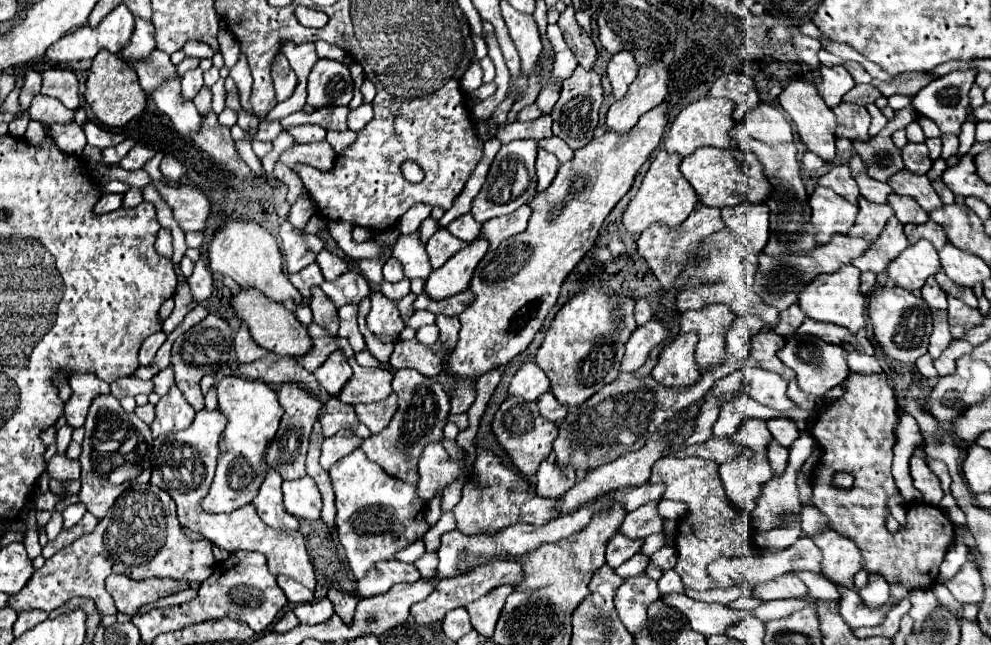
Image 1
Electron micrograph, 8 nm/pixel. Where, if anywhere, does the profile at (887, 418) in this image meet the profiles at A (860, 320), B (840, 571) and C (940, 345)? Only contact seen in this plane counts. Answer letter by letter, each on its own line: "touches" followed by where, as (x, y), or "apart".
A: apart
B: touches (852, 542)
C: apart

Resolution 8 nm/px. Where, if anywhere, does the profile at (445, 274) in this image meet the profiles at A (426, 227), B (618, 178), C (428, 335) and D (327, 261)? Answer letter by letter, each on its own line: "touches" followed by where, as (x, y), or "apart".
A: apart
B: touches (475, 268)
C: apart
D: apart

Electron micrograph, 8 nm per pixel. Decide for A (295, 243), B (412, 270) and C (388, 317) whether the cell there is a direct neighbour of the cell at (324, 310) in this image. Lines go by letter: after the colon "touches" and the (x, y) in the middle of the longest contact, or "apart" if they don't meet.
A: apart
B: apart
C: apart

